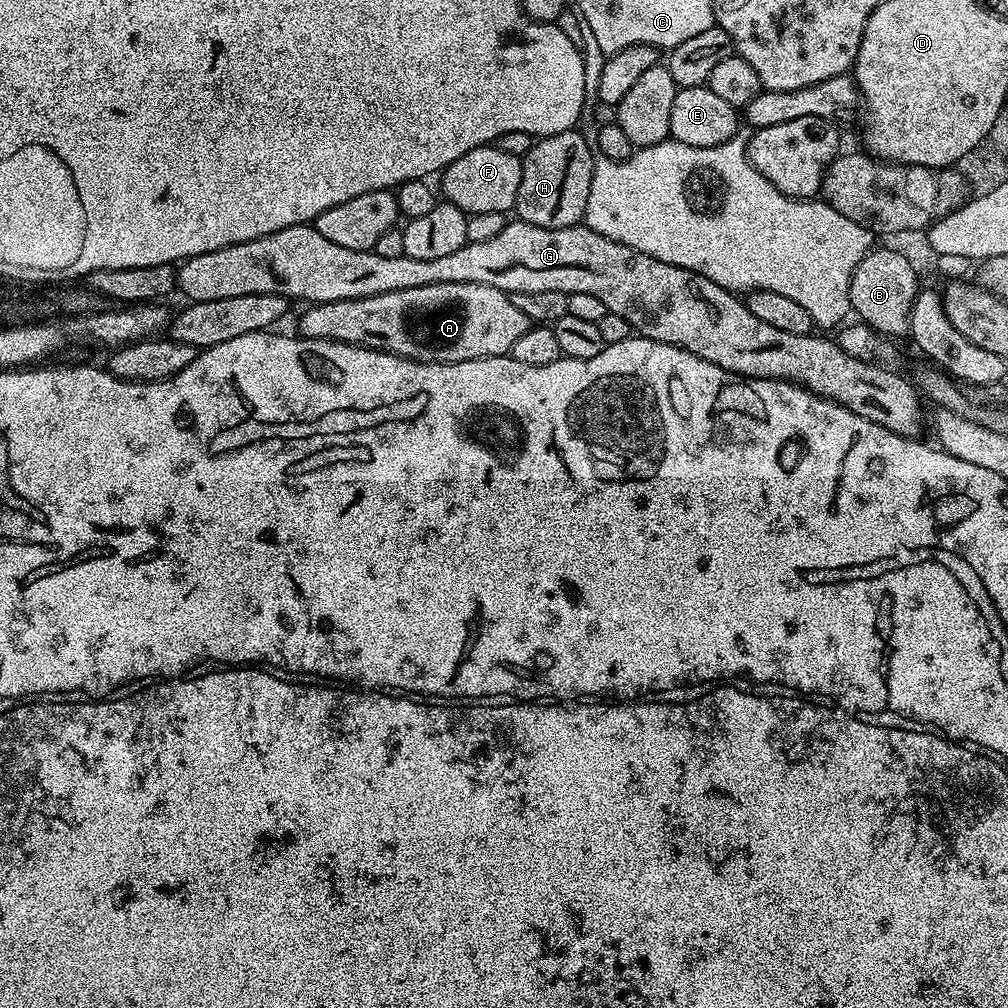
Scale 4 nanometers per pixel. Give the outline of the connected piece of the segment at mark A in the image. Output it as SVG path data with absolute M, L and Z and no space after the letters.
M442 282L434 286L418 286L414 290L374 294L370 298L314 304L305 309L300 316L298 329L303 339L359 344L361 348L405 356L408 360L417 360L419 364L453 364L487 356L507 356L511 353L514 342L518 342L518 338L522 338L522 334L526 334L530 327L526 314L514 307L508 293L494 286L482 286L474 282Z

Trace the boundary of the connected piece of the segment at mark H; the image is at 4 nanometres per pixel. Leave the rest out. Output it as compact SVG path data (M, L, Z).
M580 130L539 137L523 156L522 186L518 186L515 215L539 228L575 228L586 214L594 148Z

